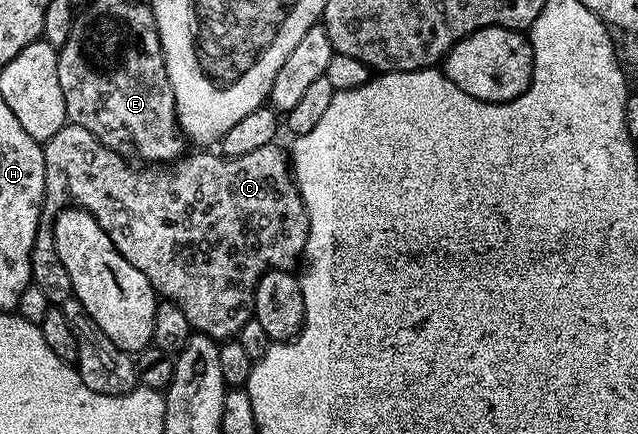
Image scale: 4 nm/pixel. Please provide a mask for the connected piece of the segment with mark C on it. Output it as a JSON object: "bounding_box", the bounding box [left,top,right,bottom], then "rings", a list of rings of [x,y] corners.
{"bounding_box":[32,123,308,341],"rings":[[[65,123],[62,129],[58,129],[58,133],[54,133],[54,137],[50,137],[48,142],[43,144],[46,185],[44,186],[44,210],[40,213],[38,233],[34,237],[34,245],[32,246],[32,283],[42,285],[52,297],[72,295],[72,285],[66,285],[68,274],[65,273],[64,267],[56,256],[52,224],[58,212],[63,211],[65,207],[69,205],[82,207],[96,218],[98,225],[102,225],[102,229],[110,237],[110,241],[114,241],[116,247],[189,247],[190,253],[196,254],[196,315],[186,315],[186,321],[192,326],[193,332],[208,335],[209,338],[217,341],[231,340],[239,334],[248,319],[253,318],[252,295],[256,292],[256,282],[260,276],[265,271],[295,268],[295,263],[297,266],[298,260],[304,254],[304,246],[308,240],[308,214],[304,208],[300,191],[296,188],[296,181],[292,178],[289,156],[286,154],[285,148],[283,151],[282,148],[276,146],[275,142],[267,143],[262,145],[262,149],[254,149],[254,153],[246,153],[242,157],[234,157],[233,159],[226,159],[219,153],[213,153],[213,155],[191,155],[188,153],[179,159],[172,160],[171,163],[139,167],[133,165],[116,151],[110,150],[106,145],[102,145],[102,141],[98,141],[98,137],[94,137],[94,133],[90,133],[90,129],[82,129],[76,123]]]}

